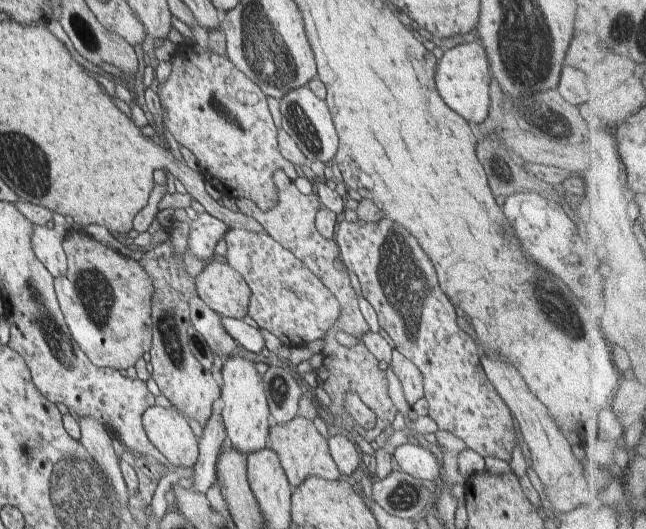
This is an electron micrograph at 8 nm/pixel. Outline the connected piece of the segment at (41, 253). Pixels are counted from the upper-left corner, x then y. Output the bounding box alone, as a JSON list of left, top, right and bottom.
[32,225,67,279]

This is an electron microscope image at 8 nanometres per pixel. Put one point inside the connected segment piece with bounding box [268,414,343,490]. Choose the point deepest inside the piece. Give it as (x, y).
(304, 452)

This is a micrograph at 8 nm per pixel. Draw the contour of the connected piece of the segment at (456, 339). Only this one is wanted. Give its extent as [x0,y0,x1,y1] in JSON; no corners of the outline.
[334,216,516,462]

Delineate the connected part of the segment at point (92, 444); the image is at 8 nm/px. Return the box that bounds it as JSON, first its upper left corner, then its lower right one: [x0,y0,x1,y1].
[78,416,130,502]

